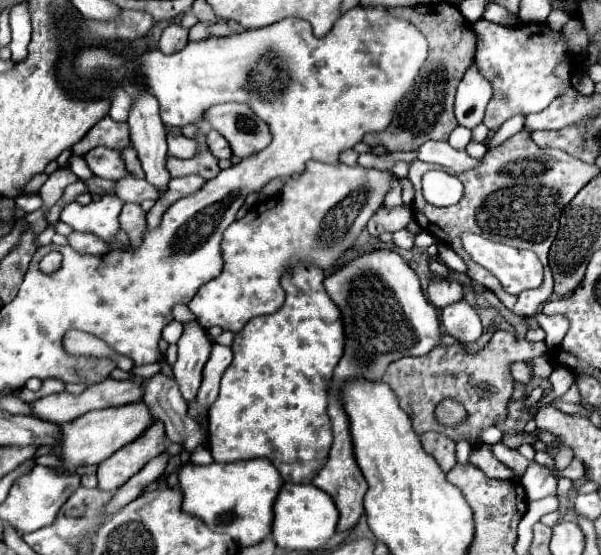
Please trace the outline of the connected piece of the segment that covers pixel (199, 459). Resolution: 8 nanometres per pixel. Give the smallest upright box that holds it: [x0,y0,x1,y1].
[190,445,213,465]

